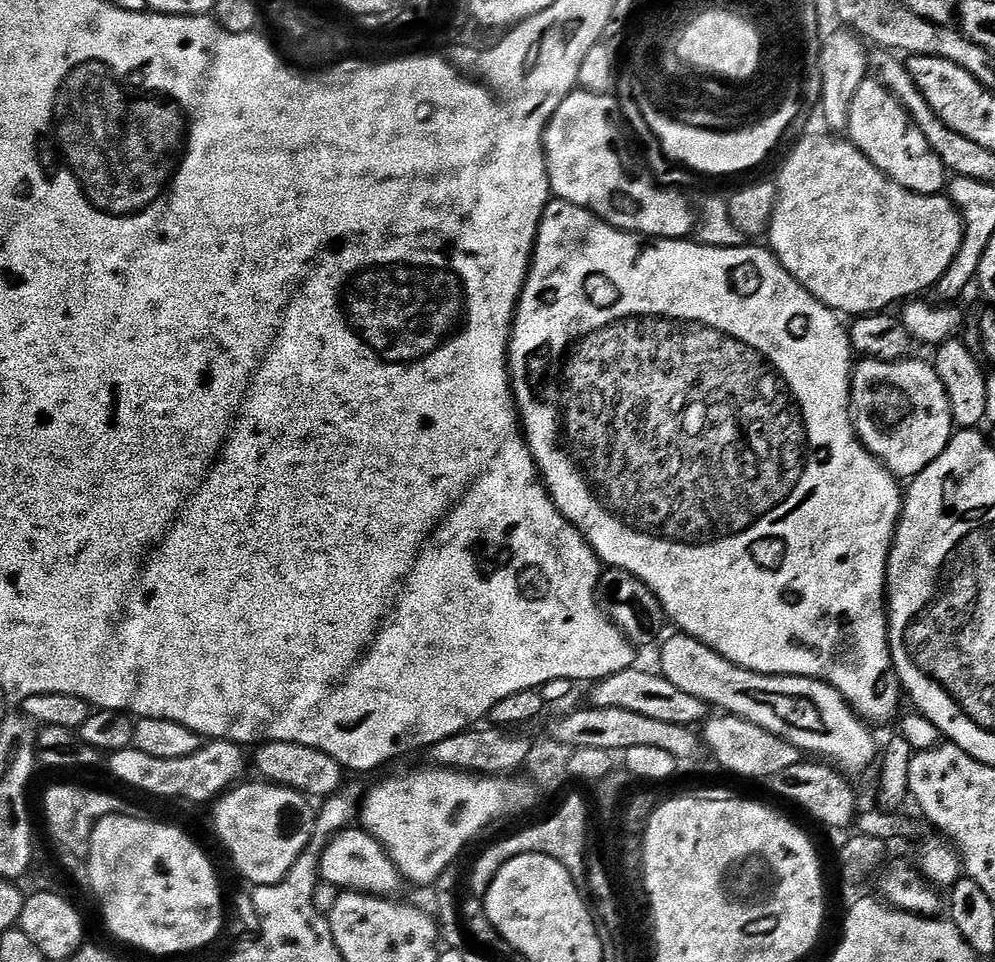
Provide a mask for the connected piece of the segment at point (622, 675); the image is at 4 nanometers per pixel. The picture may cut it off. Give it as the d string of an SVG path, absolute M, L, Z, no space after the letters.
M633 666L605 680L595 681L591 685L591 707L634 710L634 714L646 714L646 718L658 718L658 722L674 722L678 726L696 726L709 719L709 705L694 698L694 694L686 694L686 690L678 690L678 686L662 674L653 672L643 672L639 666Z

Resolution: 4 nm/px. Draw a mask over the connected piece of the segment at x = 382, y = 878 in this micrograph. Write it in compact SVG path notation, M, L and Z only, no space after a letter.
M349 826L336 833L320 853L320 880L333 884L336 890L367 892L370 896L395 897L402 885L396 863L370 833L360 826Z

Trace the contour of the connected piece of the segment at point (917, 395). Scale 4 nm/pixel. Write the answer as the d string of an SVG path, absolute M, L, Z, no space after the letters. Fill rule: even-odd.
M864 358L852 370L850 407L856 437L897 478L911 478L926 470L954 435L950 398L942 378L929 361L912 359Z

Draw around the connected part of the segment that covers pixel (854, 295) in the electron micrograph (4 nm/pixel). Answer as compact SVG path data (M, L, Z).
M825 134L826 136L808 136L792 153L788 156L788 161L784 164L784 169L780 172L780 180L775 181L776 185L776 208L772 212L772 220L768 224L766 233L767 247L773 256L786 269L786 271L799 282L815 300L821 300L827 308L832 309L837 314L849 312L849 317L859 318L867 316L883 300L888 300L893 306L907 301L909 298L919 297L920 292L935 289L942 274L950 266L962 246L964 237L964 222L960 219L960 213L956 211L947 195L937 194L935 196L923 196L917 192L906 190L898 182L891 180L870 158L861 154L860 149L852 143L851 139L841 138L836 134Z

